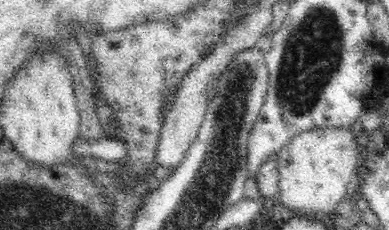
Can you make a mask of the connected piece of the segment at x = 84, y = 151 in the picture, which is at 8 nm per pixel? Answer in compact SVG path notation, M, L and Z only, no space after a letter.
M103 135L97 141L81 141L77 139L74 157L93 155L110 163L121 163L129 157L129 145L123 139L108 138Z

